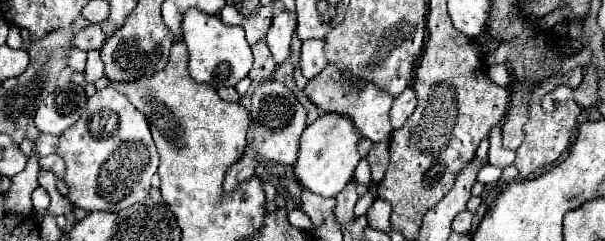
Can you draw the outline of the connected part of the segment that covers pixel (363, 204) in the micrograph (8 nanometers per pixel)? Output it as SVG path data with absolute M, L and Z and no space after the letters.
M366 191L364 195L360 195L360 197L358 197L358 203L356 203L356 209L354 209L356 217L360 217L360 215L366 215L366 211L372 207L372 201L374 201L374 195L372 195L372 191Z

